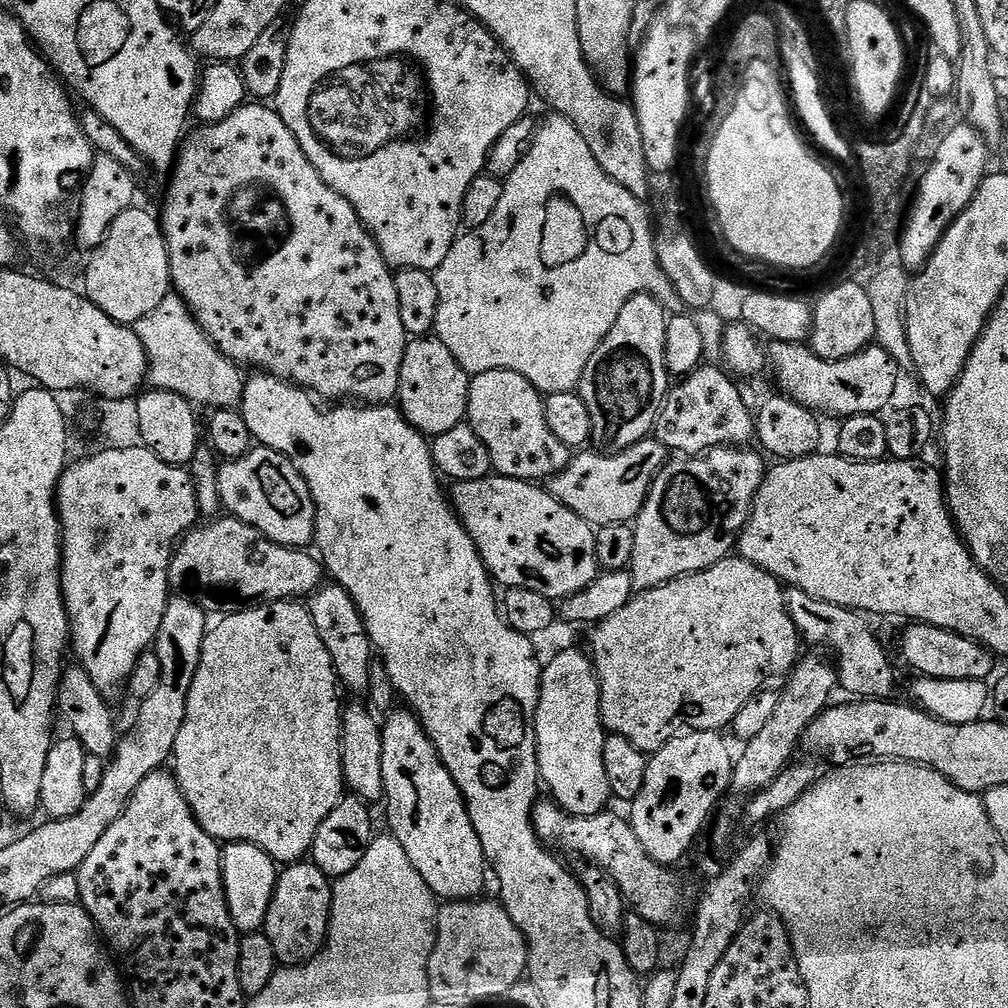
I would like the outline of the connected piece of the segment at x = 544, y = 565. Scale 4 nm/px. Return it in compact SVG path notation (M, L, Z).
M489 474L477 480L462 480L451 485L450 503L464 529L470 534L474 546L480 551L488 575L504 588L534 590L547 600L561 602L590 586L601 571L596 558L596 534L574 510L562 506L552 497L551 491L542 489L526 480L515 480L509 476Z

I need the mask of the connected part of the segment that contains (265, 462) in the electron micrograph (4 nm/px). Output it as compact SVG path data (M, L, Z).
M256 446L237 460L221 463L218 490L223 511L254 526L267 540L287 548L307 549L316 535L316 507L302 474L273 448Z

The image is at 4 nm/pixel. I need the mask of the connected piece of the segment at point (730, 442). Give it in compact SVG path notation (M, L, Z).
M701 366L683 377L677 388L676 385L669 387L656 416L654 436L673 453L685 457L699 456L711 448L744 446L749 443L748 439L753 439L753 413L748 413L744 396L736 389L736 380L723 367L720 368Z

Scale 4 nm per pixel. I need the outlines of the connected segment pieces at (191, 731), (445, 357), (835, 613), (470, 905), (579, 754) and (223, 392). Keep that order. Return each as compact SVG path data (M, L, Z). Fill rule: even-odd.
M273 600L266 604L257 604L249 607L247 611L236 610L231 614L225 615L220 625L209 627L202 646L202 658L198 662L198 674L194 674L194 686L190 686L190 698L186 702L186 716L182 722L182 728L178 730L178 738L176 745L172 751L172 760L174 767L174 775L178 786L182 790L182 794L186 798L186 802L190 806L190 810L194 814L194 818L202 826L202 830L206 830L206 834L210 834L217 842L246 842L258 846L270 859L275 860L277 865L287 866L303 861L309 855L312 843L314 842L314 834L318 830L318 826L322 826L322 822L326 818L326 814L330 814L330 810L334 810L334 806L340 804L341 796L345 795L346 785L344 782L344 771L342 770L342 762L340 761L340 733L342 731L342 703L340 704L340 696L336 693L338 689L338 681L335 670L332 668L330 654L327 653L326 646L323 645L322 639L318 636L318 630L315 629L314 622L308 613L307 607L303 603L296 600Z
M412 338L408 341L408 349L402 358L400 371L400 391L398 393L398 407L408 423L429 438L446 434L446 430L454 430L454 426L465 423L468 414L468 385L469 373L465 372L460 364L446 350L446 346L435 338Z
M788 588L784 601L805 645L813 644L816 650L832 648L839 687L852 691L857 698L884 698L889 695L887 684L892 680L892 664L861 613L815 600L797 588Z
M477 898L474 900L458 900L448 902L439 909L436 918L436 944L432 947L432 957L428 959L428 981L430 982L430 990L432 991L432 999L438 1005L440 1004L468 1004L471 1000L492 1000L495 996L503 997L510 986L514 986L520 980L525 979L526 969L528 967L528 943L524 941L523 934L518 930L518 926L514 926L514 922L510 918L510 914L505 910L504 905L495 899L484 900L485 898Z
M568 648L543 665L534 727L540 778L543 787L552 791L551 799L571 816L605 811L613 799L602 762L606 729L600 719L600 683L587 651Z
M169 294L164 297L132 329L147 354L146 380L152 388L168 388L170 384L170 390L174 394L186 398L193 406L208 408L207 410L236 408L243 400L246 380L243 375L240 377L241 369L227 360L208 339L180 296ZM168 352L176 352L176 357L172 360L172 384L168 382Z

